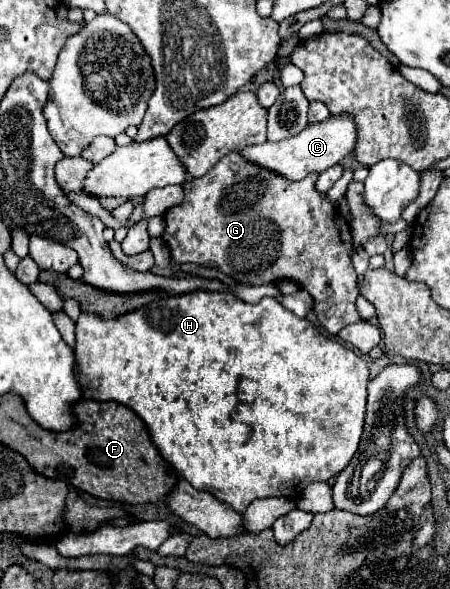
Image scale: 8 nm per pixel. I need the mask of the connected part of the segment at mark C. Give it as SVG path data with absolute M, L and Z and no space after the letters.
M329 117L323 123L305 127L299 135L295 135L291 139L283 139L279 143L265 141L261 145L245 147L239 153L245 161L259 165L259 167L265 167L273 173L279 173L279 175L287 177L287 181L301 181L311 171L323 173L325 169L337 165L343 157L351 155L355 139L357 139L357 131L355 131L355 121L351 121L351 117Z

